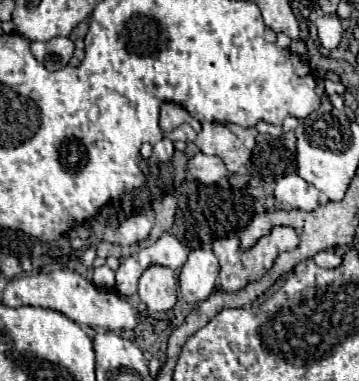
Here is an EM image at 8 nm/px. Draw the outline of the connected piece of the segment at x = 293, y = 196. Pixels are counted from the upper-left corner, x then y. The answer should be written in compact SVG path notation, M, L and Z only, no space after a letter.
M298 175L282 177L274 187L274 197L280 205L300 211L314 211L320 205L320 191Z

